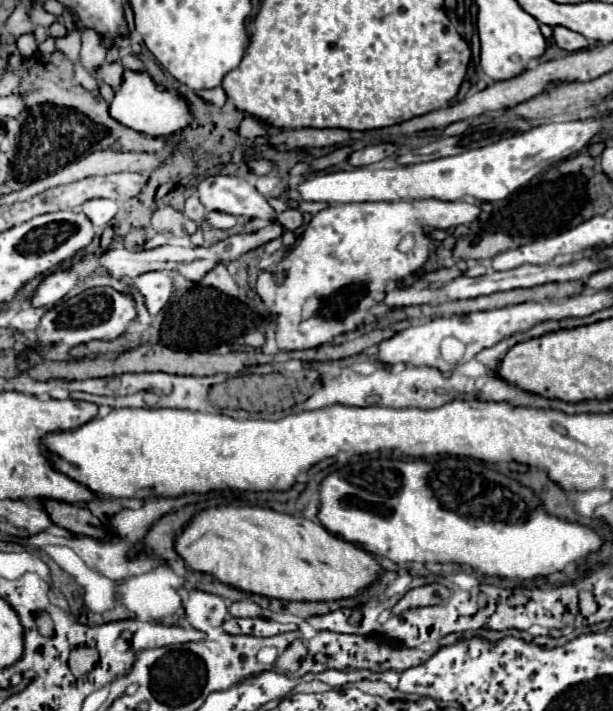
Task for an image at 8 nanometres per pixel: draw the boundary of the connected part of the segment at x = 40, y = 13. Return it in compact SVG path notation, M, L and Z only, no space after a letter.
M40 7L30 9L30 11L28 11L28 15L30 15L30 21L32 21L34 25L44 25L44 27L50 27L50 25L56 21L56 17L54 17L54 15L46 13L46 11L44 11L44 9L40 9Z

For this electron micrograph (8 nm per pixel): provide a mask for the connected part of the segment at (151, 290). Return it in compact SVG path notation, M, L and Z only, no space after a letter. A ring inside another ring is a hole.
M158 271L158 273L144 273L138 279L134 279L134 287L138 287L140 293L146 297L150 315L158 315L160 309L172 297L172 293L178 289L178 283L172 277L172 273Z

